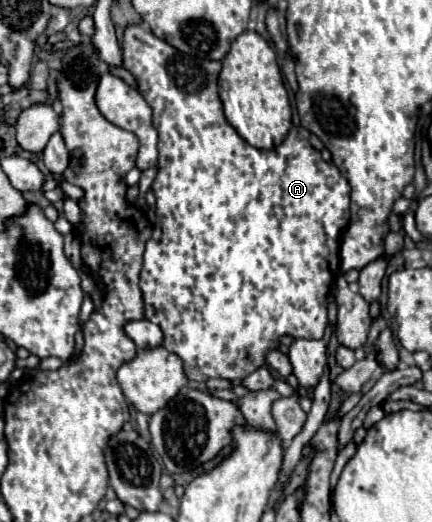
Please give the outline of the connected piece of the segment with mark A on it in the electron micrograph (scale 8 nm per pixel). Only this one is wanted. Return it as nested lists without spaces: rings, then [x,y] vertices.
[[[130,25],[124,31],[122,41],[122,67],[126,67],[138,83],[138,91],[148,101],[148,105],[154,111],[154,127],[158,131],[158,175],[152,183],[152,191],[156,197],[156,225],[154,233],[146,243],[144,251],[144,267],[140,273],[140,289],[144,295],[144,307],[146,307],[146,319],[156,323],[164,331],[164,347],[178,355],[184,361],[186,377],[192,381],[206,381],[210,377],[220,379],[244,379],[252,371],[264,365],[264,355],[272,349],[278,349],[282,335],[294,335],[300,339],[322,339],[324,329],[328,325],[326,305],[328,305],[328,293],[332,291],[338,275],[340,275],[340,235],[346,231],[350,223],[350,187],[348,179],[336,171],[336,165],[330,161],[324,161],[320,151],[316,151],[308,135],[310,131],[304,127],[292,127],[286,135],[284,143],[264,151],[252,147],[248,141],[244,141],[236,129],[226,121],[222,103],[218,97],[218,73],[222,63],[220,61],[194,61],[184,59],[180,51],[176,51],[166,41],[152,35],[142,25]]]

